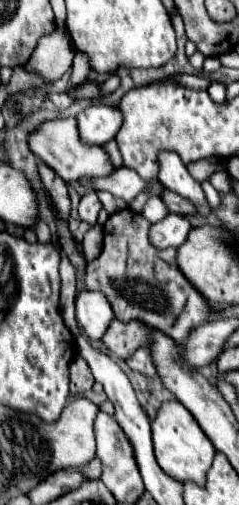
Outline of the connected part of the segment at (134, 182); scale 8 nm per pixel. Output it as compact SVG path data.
M121 166L117 168L117 174L113 174L113 178L105 178L105 182L83 182L85 186L91 186L93 190L107 190L127 202L135 200L141 192L149 192L151 196L161 196L163 194L163 186L157 180L143 180L137 172Z

